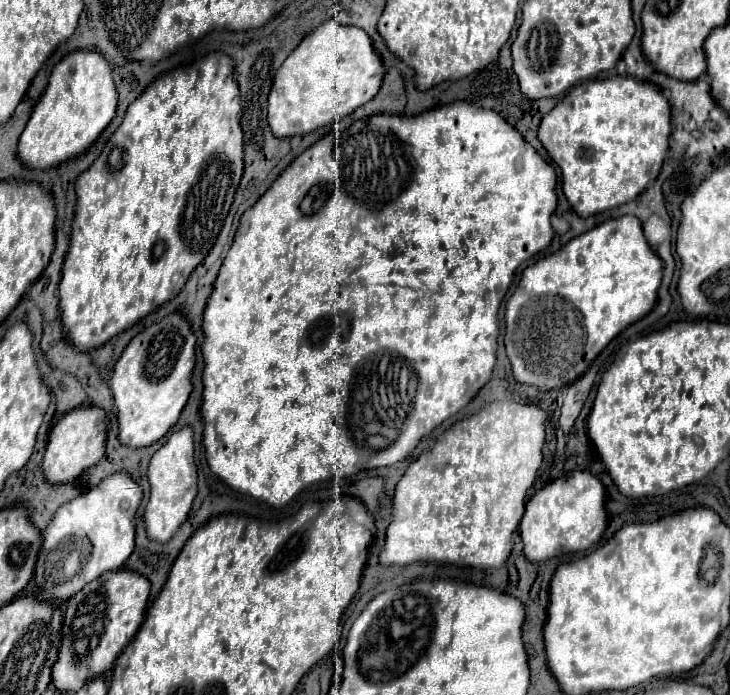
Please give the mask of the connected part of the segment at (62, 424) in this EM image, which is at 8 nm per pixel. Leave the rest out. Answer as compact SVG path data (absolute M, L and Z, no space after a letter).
M85 406L67 412L49 432L47 450L41 462L43 474L51 484L65 484L79 478L87 468L97 464L105 454L105 434L107 434L107 414L103 408Z

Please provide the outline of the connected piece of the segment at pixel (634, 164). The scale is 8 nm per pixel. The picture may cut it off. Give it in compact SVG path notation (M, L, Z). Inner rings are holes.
M611 76L605 80L589 80L575 86L539 126L539 142L561 168L563 192L573 210L587 218L603 210L617 208L635 200L647 184L651 184L665 160L671 136L671 104L661 90L649 82L637 82L631 76Z

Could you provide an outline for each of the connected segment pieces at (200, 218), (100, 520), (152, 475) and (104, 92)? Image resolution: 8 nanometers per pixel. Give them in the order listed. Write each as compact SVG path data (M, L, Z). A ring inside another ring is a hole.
M211 52L205 58L197 60L193 66L179 66L175 70L169 70L167 74L159 76L155 82L151 82L145 92L133 100L127 108L127 114L121 122L121 126L115 130L115 134L107 140L103 146L103 152L99 158L91 164L89 170L85 170L75 184L77 190L77 212L73 220L71 230L71 246L63 264L63 278L59 284L59 298L61 298L61 320L69 334L69 340L79 350L93 350L109 342L119 332L133 326L137 320L159 308L163 302L171 300L187 282L189 274L195 270L197 264L207 256L207 252L213 248L221 226L227 218L227 212L231 208L233 196L237 192L241 174L243 174L243 130L241 130L241 100L239 100L239 88L233 78L233 60L225 52Z
M115 472L103 478L95 488L73 498L69 504L63 504L43 532L43 548L39 552L37 568L35 568L35 582L39 586L37 598L47 602L69 600L85 584L93 582L103 572L123 568L135 546L135 514L141 504L141 498L143 492L137 486L137 482L127 472Z
M183 426L181 430L173 432L169 440L153 454L149 462L149 484L151 484L151 498L143 514L147 536L157 542L167 542L189 516L193 498L197 496L197 468L193 458L191 426Z
M91 48L69 52L53 68L49 84L47 84L45 92L41 94L37 106L33 108L33 114L19 138L17 154L31 168L51 168L69 158L75 158L75 156L83 154L97 140L97 136L105 130L105 126L115 116L115 108L117 108L117 88L115 88L115 80L113 80L113 66L103 58L101 52L91 50Z

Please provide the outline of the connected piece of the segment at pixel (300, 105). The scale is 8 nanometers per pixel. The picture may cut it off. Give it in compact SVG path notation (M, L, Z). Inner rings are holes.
M327 20L305 36L277 70L267 106L271 132L279 138L303 136L349 116L377 96L383 78L385 68L371 38L361 28Z

